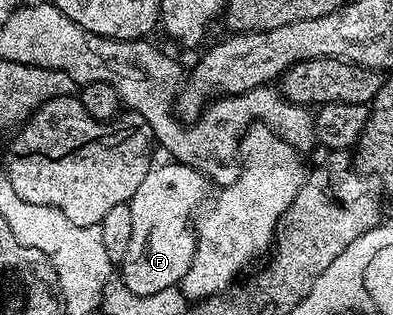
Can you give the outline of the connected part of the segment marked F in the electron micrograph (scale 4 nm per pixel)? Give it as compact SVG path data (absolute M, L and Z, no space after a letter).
M165 162L159 167L158 164L151 166L144 181L140 181L140 189L136 189L129 202L132 209L132 241L120 264L120 278L137 295L151 295L160 293L160 289L178 287L184 273L188 273L188 265L192 265L194 256L196 235L192 230L190 214L206 191L203 172L186 163Z

